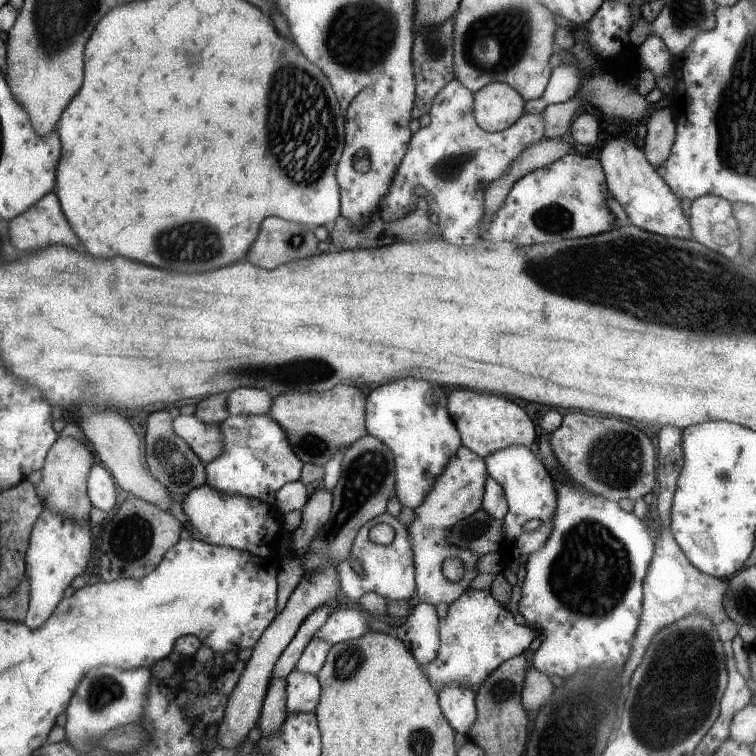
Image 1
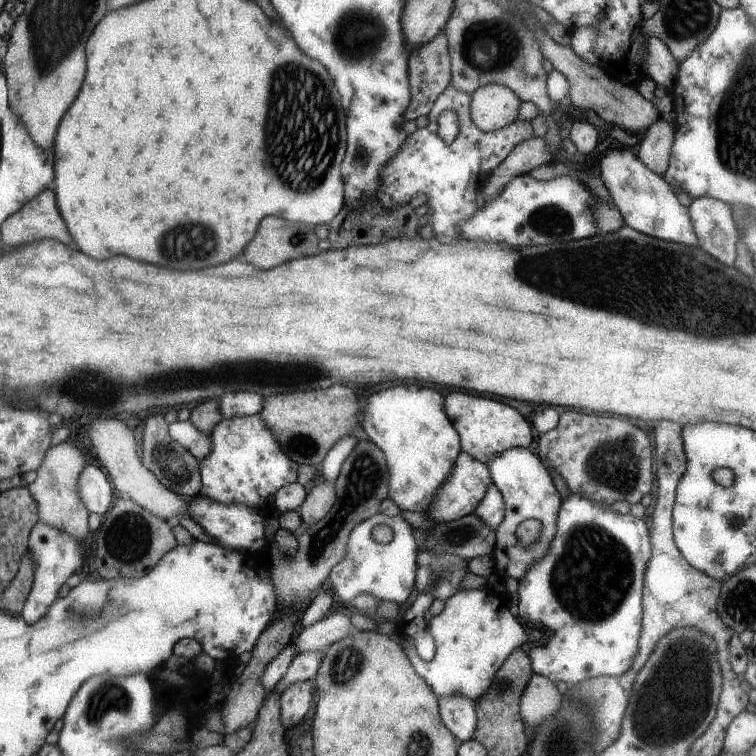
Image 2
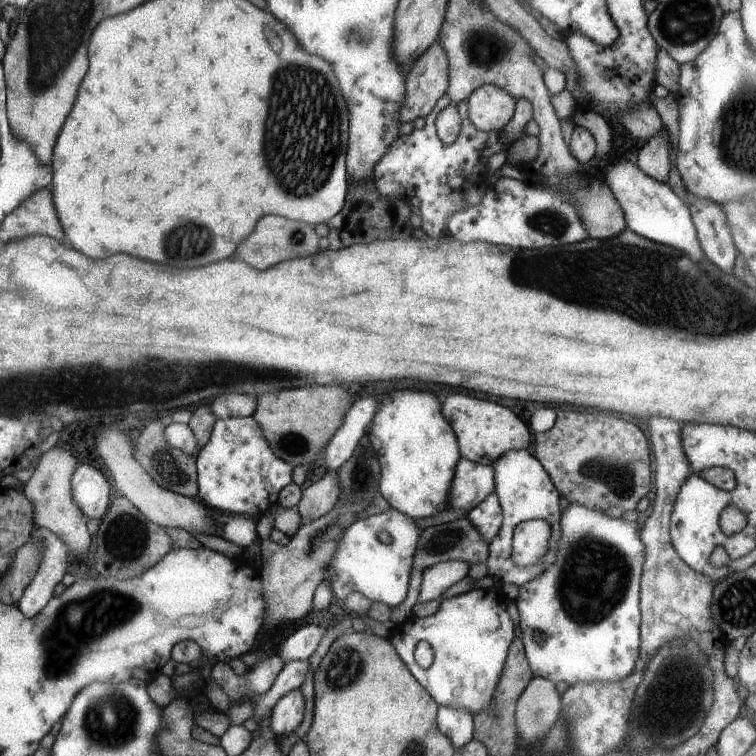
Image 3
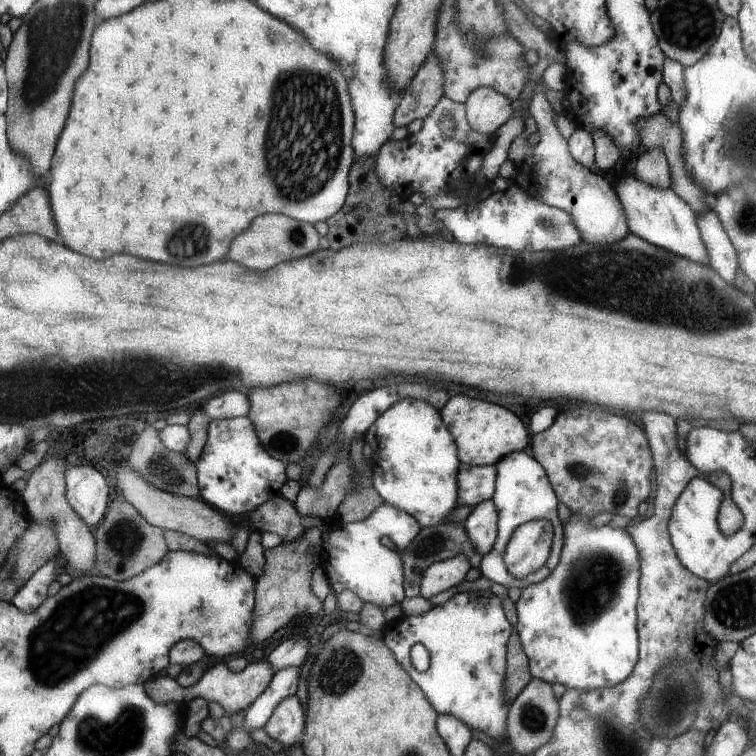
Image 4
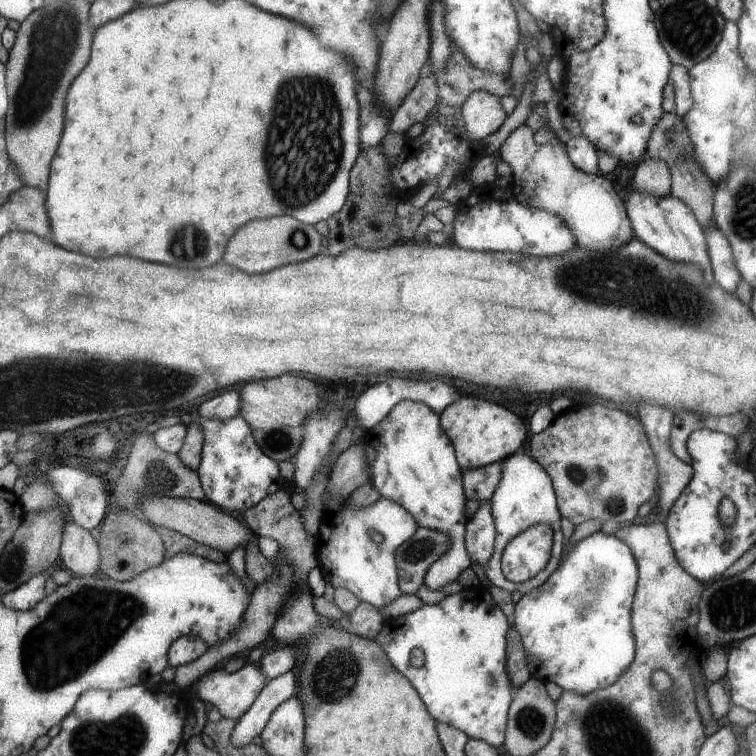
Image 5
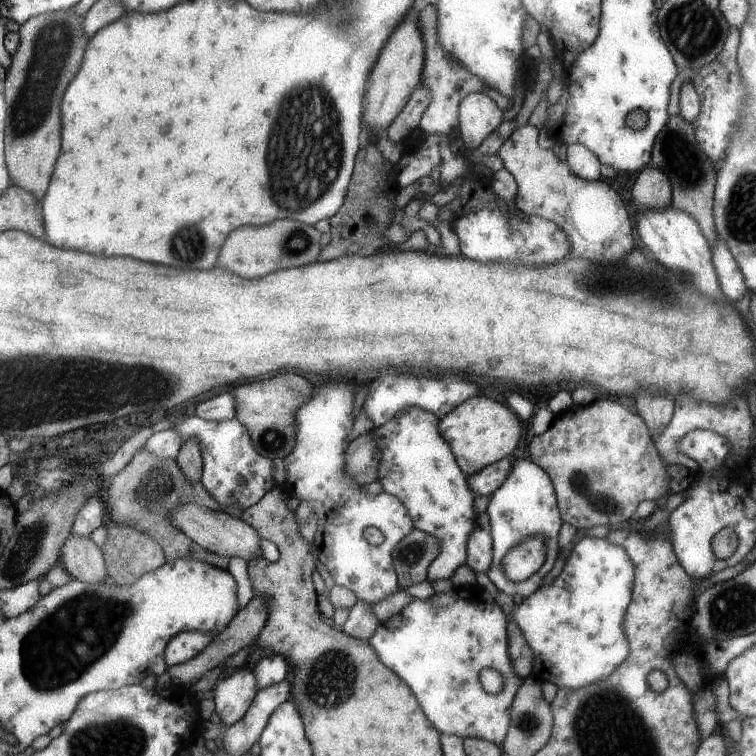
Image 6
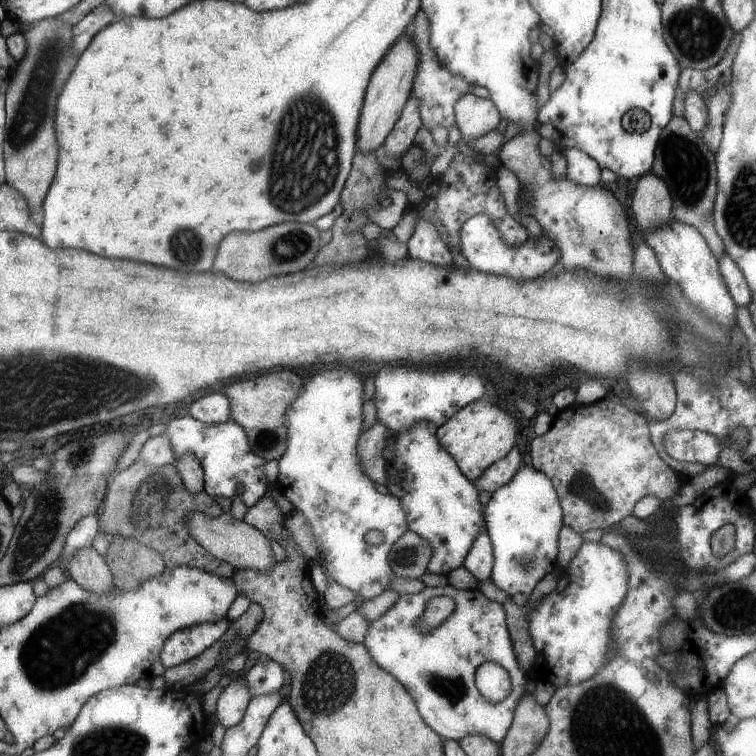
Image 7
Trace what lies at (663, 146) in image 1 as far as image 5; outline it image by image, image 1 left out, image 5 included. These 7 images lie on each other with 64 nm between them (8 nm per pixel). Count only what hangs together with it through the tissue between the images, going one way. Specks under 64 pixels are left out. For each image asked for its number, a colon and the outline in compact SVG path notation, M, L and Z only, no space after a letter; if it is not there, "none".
2: M661 116L643 132L641 144L635 146L637 158L657 176L663 176L665 168L669 166L671 148L675 140L675 130L669 126Z
3: M661 132L653 134L637 152L635 164L643 174L649 178L667 184L667 172L669 172L669 136L663 136Z
4: M651 148L643 152L635 162L635 178L649 182L651 186L665 190L671 184L671 166L667 162L667 156L661 148Z
5: M651 158L651 160L641 160L635 164L635 176L633 176L633 186L637 192L653 194L657 198L665 198L671 192L671 174L667 168L667 162L661 158Z

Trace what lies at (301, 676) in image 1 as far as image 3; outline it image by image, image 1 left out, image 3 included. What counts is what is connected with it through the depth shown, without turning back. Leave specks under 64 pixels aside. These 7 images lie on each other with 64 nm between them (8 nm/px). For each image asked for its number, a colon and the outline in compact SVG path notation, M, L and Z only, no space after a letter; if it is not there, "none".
2: M313 678L295 682L289 688L285 688L285 692L281 694L281 718L279 718L283 730L291 730L305 718L309 704L315 700L315 694L317 684L313 682Z
3: M295 688L291 692L287 692L285 696L281 696L273 710L271 710L271 732L273 734L285 734L285 732L293 732L303 718L303 696L301 690Z

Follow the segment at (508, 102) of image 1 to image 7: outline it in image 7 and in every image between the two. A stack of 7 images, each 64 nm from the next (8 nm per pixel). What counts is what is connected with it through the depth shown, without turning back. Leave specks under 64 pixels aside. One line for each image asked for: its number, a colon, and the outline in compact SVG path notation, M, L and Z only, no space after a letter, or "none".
2: M487 84L471 94L469 112L481 132L497 132L519 118L521 100L507 86Z
3: M479 86L467 98L469 120L475 130L499 132L515 114L517 100L497 86Z
4: M477 88L465 100L467 122L473 132L491 136L499 126L503 126L515 110L511 110L511 100L493 88Z
5: M477 90L463 102L461 116L469 138L473 142L483 142L483 138L499 130L499 126L509 114L501 110L499 96L489 94L485 90Z
6: M485 92L467 94L459 104L457 126L457 134L461 136L463 146L467 150L479 150L481 140L485 140L503 122L501 114L503 112L489 96L485 96Z
7: M465 94L455 102L455 126L463 136L463 142L475 140L497 128L501 120L499 110L491 98L477 98Z

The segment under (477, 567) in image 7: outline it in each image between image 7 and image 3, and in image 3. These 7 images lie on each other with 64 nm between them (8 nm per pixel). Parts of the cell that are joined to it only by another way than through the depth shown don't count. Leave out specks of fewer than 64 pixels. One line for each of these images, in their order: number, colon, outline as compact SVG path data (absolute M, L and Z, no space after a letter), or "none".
3: M495 490L479 506L469 510L465 518L469 518L469 522L479 530L479 534L485 538L485 542L491 542L493 536L499 532L501 520L503 520L501 504L499 504Z
4: M493 498L483 500L475 508L471 508L463 526L465 526L465 532L471 540L471 544L477 550L477 554L485 556L491 552L491 546L495 544L497 530L499 530L497 522L499 522L499 514L497 514Z
5: M483 502L479 510L465 524L465 548L473 564L485 566L495 546L495 522L491 514L491 502Z
6: M487 512L477 514L475 526L467 536L467 562L465 566L473 568L475 572L485 574L493 560L493 542L491 542L491 524Z

